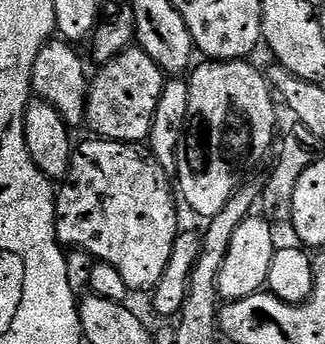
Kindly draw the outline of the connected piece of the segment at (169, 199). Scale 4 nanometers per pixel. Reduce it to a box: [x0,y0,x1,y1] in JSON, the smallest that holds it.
[56,140,178,292]

